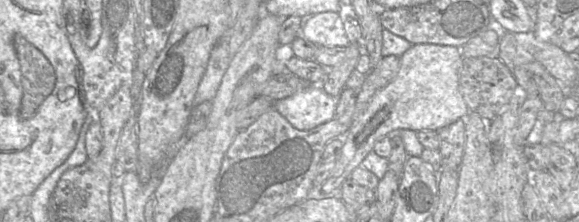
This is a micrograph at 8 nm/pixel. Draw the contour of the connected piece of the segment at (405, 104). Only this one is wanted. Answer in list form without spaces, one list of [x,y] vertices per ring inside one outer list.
[[[414,44],[405,51],[400,56],[400,68],[397,76],[374,94],[362,113],[354,116],[349,130],[343,137],[344,145],[336,160],[331,176],[322,183],[321,188],[320,186],[313,186],[310,198],[340,197],[344,181],[350,178],[352,171],[361,165],[364,158],[373,150],[375,143],[379,139],[385,136],[392,138],[394,134],[398,134],[403,129],[410,129],[416,132],[424,129],[439,131],[458,119],[465,118],[469,110],[459,90],[459,76],[462,63],[461,48],[455,46]]]

